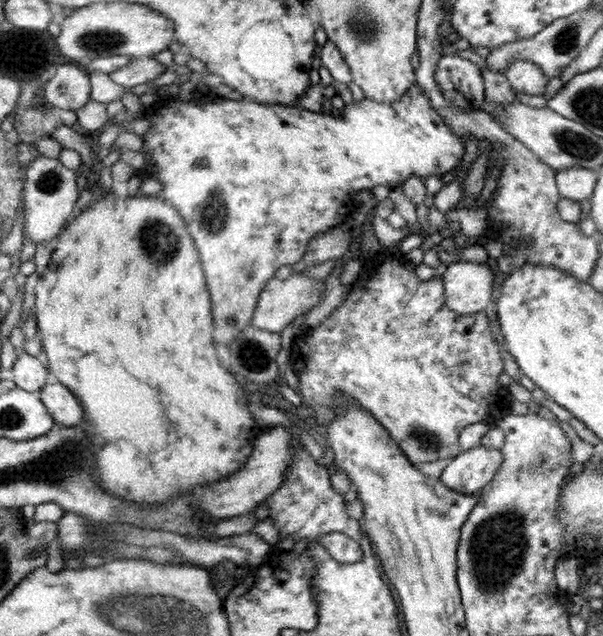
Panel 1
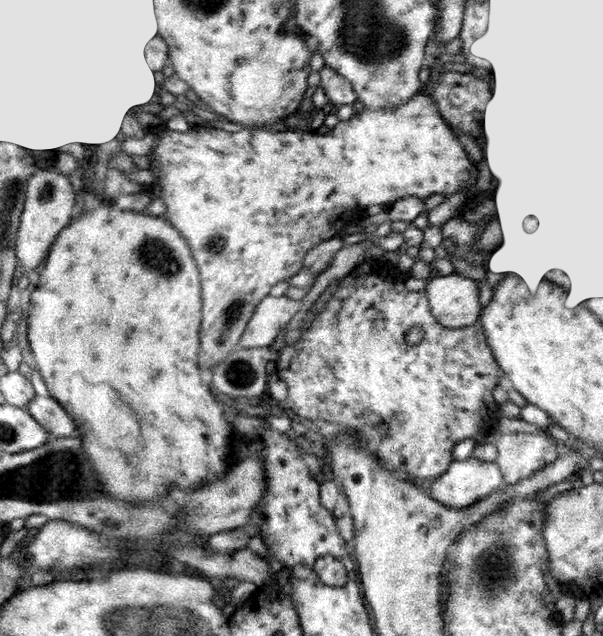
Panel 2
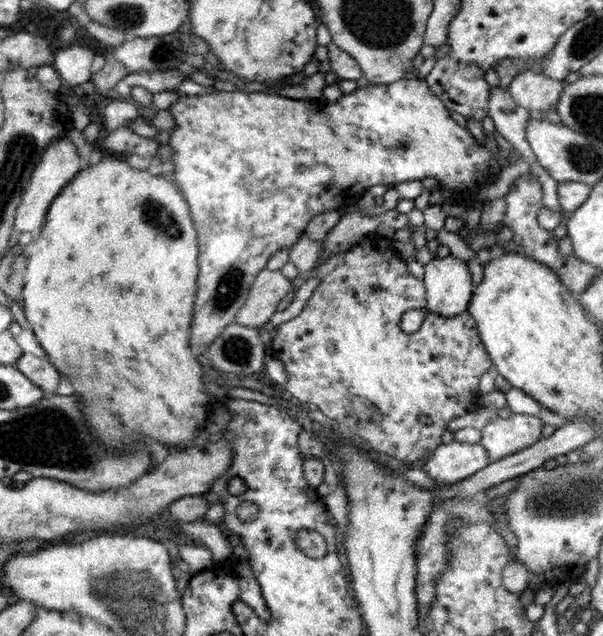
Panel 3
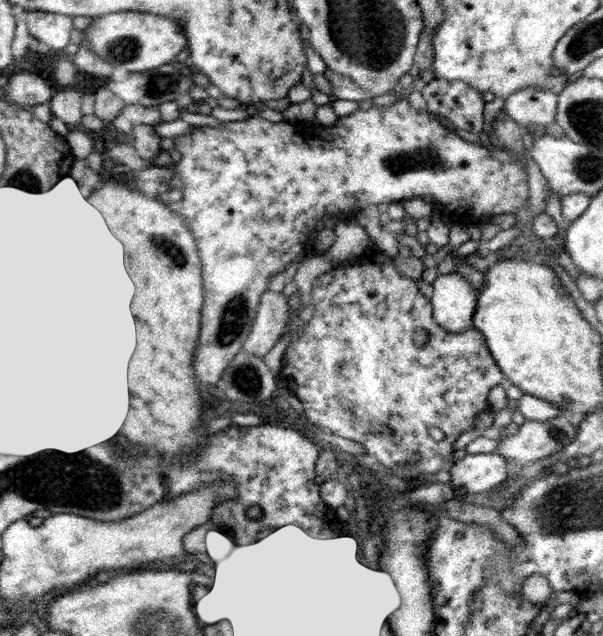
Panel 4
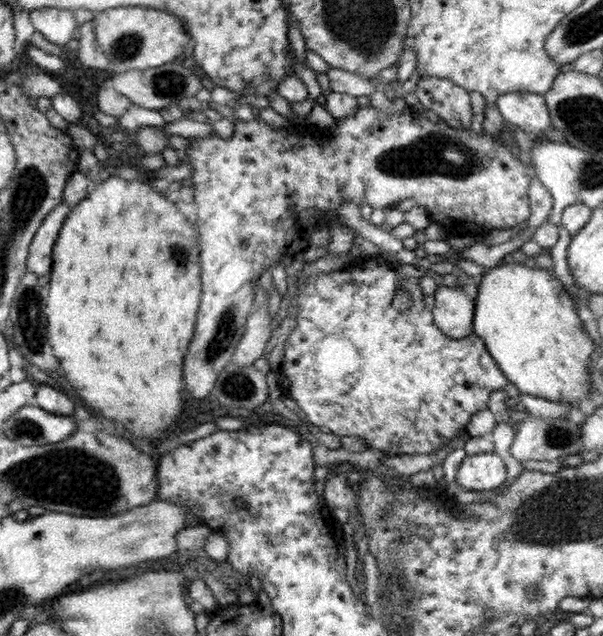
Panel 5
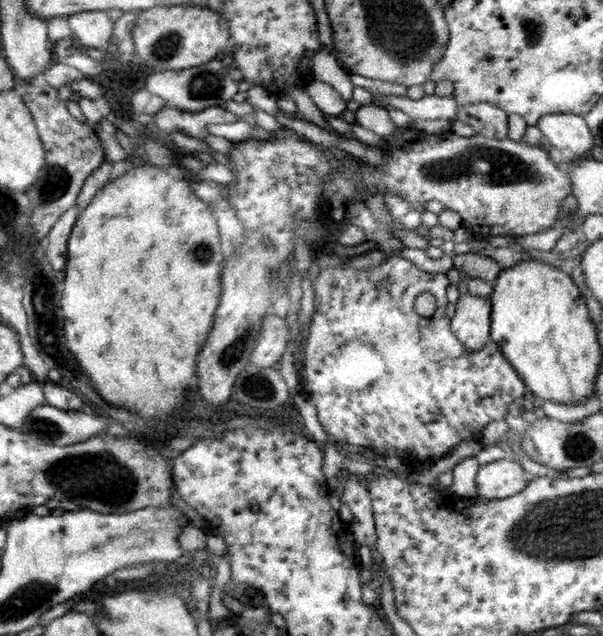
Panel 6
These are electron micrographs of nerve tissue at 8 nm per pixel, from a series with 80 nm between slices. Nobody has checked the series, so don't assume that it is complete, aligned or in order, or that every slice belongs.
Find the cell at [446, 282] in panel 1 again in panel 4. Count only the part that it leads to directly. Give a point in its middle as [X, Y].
[453, 301]

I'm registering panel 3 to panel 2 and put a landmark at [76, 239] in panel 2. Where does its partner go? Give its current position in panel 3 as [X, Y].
[82, 198]

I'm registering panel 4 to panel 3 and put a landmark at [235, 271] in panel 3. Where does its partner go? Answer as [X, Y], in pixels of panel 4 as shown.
[242, 299]

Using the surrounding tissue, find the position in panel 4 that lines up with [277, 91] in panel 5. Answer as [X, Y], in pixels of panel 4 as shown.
[280, 92]

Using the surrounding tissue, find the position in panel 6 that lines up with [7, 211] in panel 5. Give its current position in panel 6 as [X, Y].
[27, 204]

